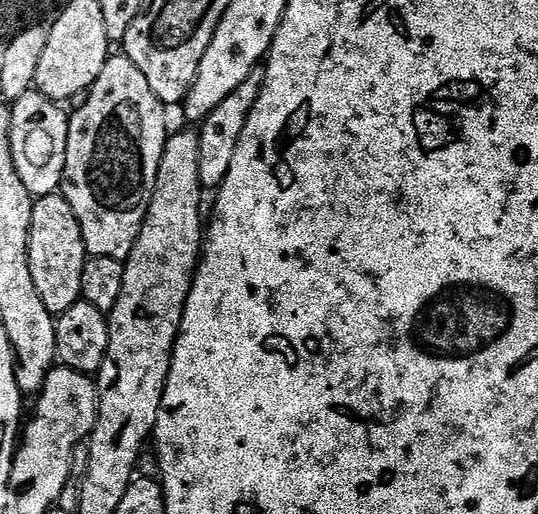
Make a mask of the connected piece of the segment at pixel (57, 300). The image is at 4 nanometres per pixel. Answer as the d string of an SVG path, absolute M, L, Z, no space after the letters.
M59 192L40 197L34 203L29 219L31 219L29 255L33 280L48 312L58 316L69 312L69 308L76 306L83 298L83 274L89 261L83 229L75 209Z

